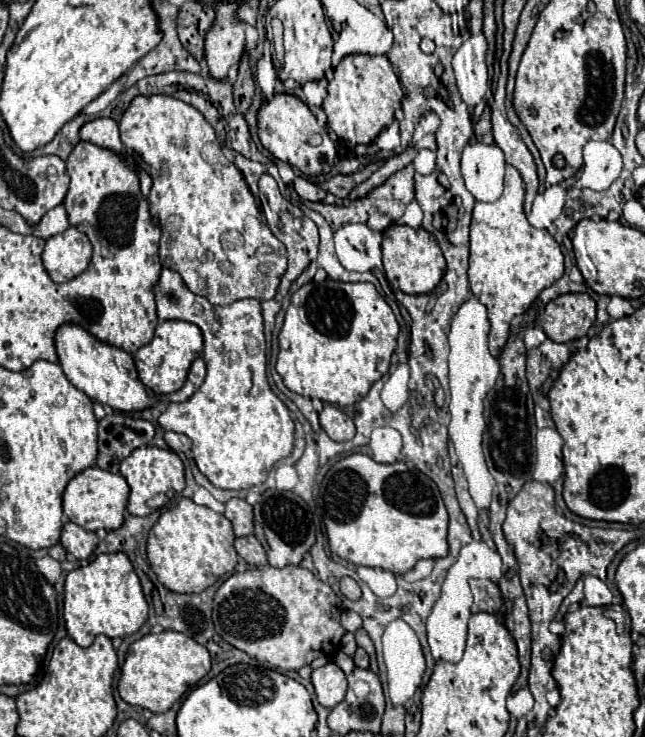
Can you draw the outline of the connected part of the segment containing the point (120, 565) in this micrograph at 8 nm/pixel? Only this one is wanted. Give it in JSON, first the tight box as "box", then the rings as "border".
{"box":[65,553,147,647],"border":[[[125,553],[97,555],[91,563],[73,569],[65,579],[65,627],[79,647],[89,647],[99,633],[111,639],[135,633],[145,623],[147,611],[139,577]]]}

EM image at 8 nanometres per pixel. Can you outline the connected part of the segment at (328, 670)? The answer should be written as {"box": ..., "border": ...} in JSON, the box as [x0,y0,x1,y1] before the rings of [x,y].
{"box":[311,663,347,709],"border":[[[327,663],[319,669],[313,669],[311,681],[315,687],[317,701],[323,707],[333,709],[337,703],[343,701],[345,691],[347,691],[347,677],[335,663]]]}

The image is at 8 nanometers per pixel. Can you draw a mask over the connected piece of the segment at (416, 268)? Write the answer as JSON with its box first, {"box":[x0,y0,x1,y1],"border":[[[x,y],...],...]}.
{"box":[381,225,445,295],"border":[[[391,225],[383,233],[381,249],[383,249],[383,267],[387,281],[395,289],[401,289],[403,293],[411,295],[429,293],[445,275],[443,253],[435,243],[435,239],[425,229],[413,229],[409,225]]]}

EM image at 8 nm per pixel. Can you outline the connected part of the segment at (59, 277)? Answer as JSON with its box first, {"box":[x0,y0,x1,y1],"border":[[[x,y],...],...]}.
{"box":[43,227,91,283],"border":[[[69,227],[65,233],[53,235],[45,241],[43,265],[53,283],[65,283],[77,277],[87,269],[89,259],[91,243],[75,227]]]}

